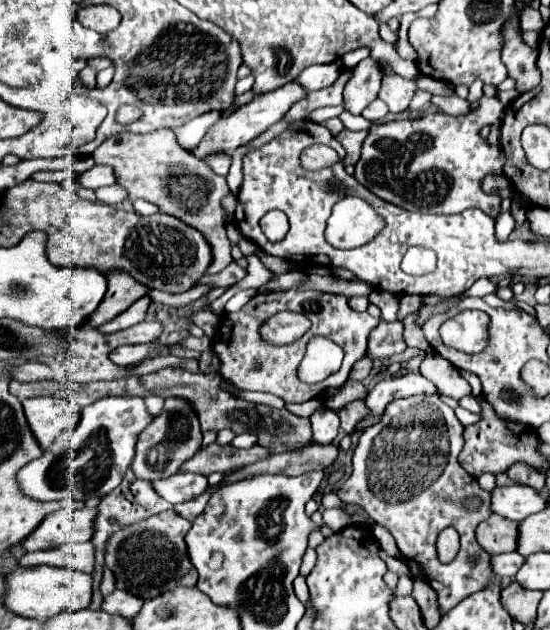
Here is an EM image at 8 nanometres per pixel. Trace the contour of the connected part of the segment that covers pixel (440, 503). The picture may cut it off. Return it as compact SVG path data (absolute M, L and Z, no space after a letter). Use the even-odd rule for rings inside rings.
M415 394L393 400L385 406L379 424L369 426L361 434L353 450L353 474L337 490L343 502L363 506L373 522L387 526L399 550L429 570L425 572L425 580L437 592L443 614L461 602L461 598L487 586L491 578L491 554L485 554L475 540L475 528L493 514L491 492L483 490L459 466L457 456L461 446L463 426L437 394ZM471 496L481 498L481 508L475 512L465 510L465 500ZM447 526L459 532L461 548L453 562L439 564L435 542L437 534ZM471 558L477 558L477 562L473 564Z

